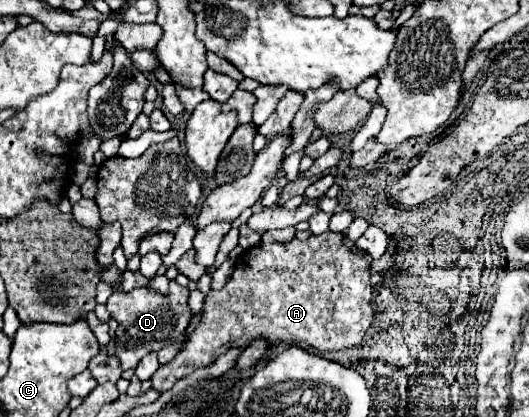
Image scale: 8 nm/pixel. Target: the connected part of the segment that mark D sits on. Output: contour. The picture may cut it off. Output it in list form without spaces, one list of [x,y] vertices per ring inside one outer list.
[[[112,263],[102,273],[100,279],[108,285],[112,285],[116,291],[108,297],[108,311],[118,321],[116,331],[116,357],[122,363],[122,369],[136,369],[138,361],[148,353],[158,353],[162,347],[172,345],[188,327],[192,319],[192,311],[188,307],[188,289],[178,285],[176,281],[170,281],[170,289],[166,295],[162,295],[156,289],[132,289],[132,291],[120,291],[122,283],[122,271]]]

